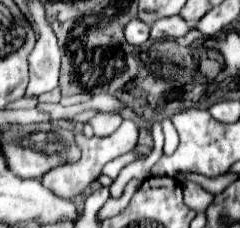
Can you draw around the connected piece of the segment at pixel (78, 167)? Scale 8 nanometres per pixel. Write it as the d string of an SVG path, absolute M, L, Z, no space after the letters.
M123 120L123 124L121 124L113 134L109 134L109 136L105 136L105 138L97 138L97 136L87 138L85 134L77 132L77 134L75 134L75 144L77 144L77 148L81 150L81 158L75 160L75 162L65 162L65 164L59 164L59 166L51 168L51 170L41 178L43 186L49 188L53 194L65 198L65 200L75 198L75 196L81 194L91 182L97 180L97 176L101 174L101 168L103 168L109 160L113 160L113 158L117 158L117 156L127 154L129 150L133 150L135 144L137 144L137 136L139 136L139 130L137 130L137 124L135 124L133 120Z

